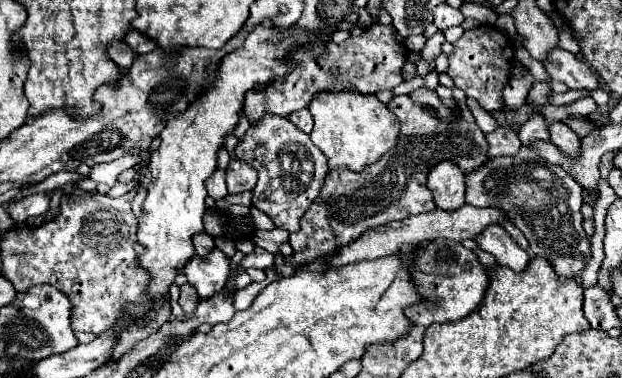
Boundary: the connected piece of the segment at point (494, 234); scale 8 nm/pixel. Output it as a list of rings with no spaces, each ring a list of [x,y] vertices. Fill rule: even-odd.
[[[499,225],[487,227],[483,233],[479,233],[479,237],[475,241],[479,243],[479,247],[483,251],[491,253],[499,265],[505,265],[505,267],[513,269],[515,273],[523,271],[527,267],[527,263],[531,261],[531,255],[527,251],[523,251],[511,239],[511,235]]]

